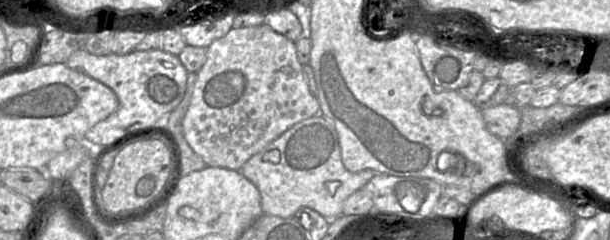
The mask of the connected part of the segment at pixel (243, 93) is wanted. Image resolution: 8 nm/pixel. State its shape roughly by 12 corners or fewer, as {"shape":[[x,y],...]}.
{"shape":[[266,24],[206,48],[183,135],[240,170],[320,113]]}

